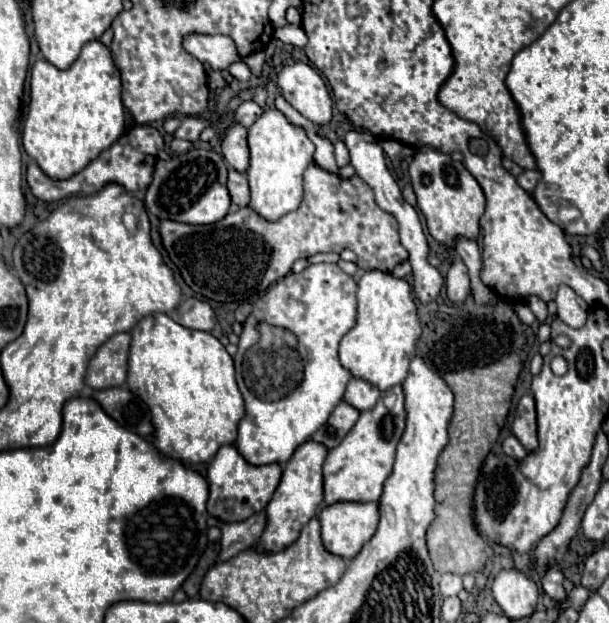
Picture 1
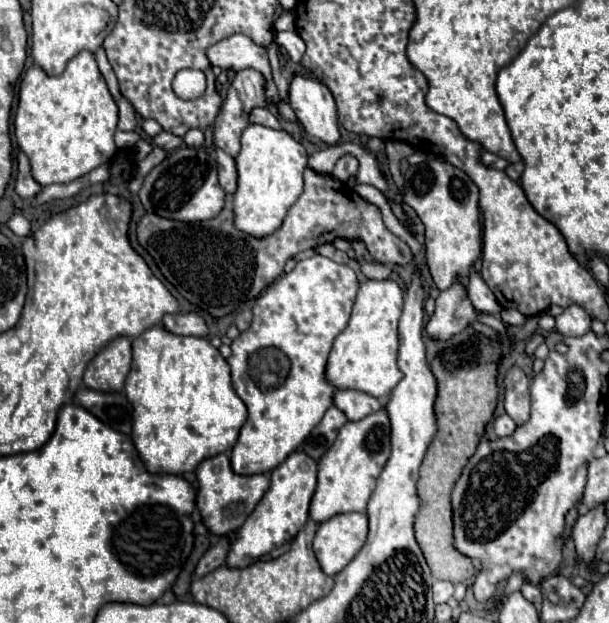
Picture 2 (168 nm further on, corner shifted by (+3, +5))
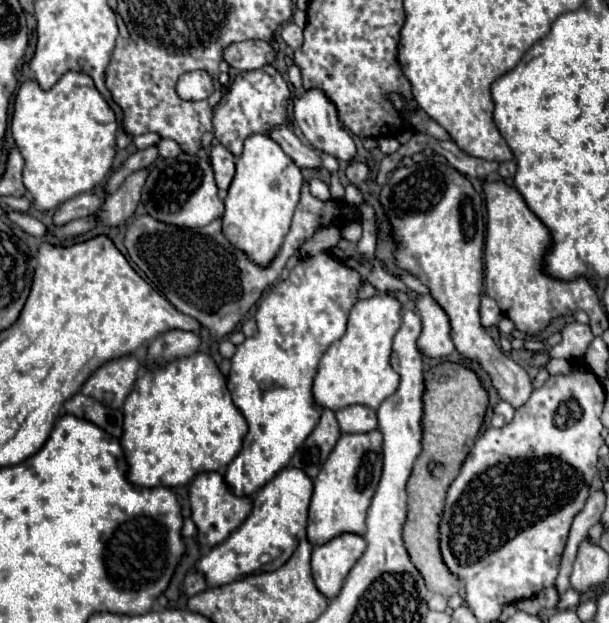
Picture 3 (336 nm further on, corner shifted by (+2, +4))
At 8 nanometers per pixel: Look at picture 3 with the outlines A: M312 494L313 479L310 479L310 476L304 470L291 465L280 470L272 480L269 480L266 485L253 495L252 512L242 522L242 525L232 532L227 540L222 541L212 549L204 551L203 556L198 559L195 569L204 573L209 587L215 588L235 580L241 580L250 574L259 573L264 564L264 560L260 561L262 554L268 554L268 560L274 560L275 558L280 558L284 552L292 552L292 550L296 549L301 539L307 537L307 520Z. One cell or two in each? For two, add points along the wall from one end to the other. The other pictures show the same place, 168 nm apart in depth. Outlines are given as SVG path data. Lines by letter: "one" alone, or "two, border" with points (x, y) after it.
A: one

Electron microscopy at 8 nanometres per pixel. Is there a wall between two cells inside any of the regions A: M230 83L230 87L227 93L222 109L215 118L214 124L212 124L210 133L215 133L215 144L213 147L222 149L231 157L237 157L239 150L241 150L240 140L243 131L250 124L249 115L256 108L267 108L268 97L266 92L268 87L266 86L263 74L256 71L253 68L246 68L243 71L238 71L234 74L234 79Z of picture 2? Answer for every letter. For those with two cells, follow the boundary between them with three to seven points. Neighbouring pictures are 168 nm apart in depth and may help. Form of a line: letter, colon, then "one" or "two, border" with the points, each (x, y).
A: one

